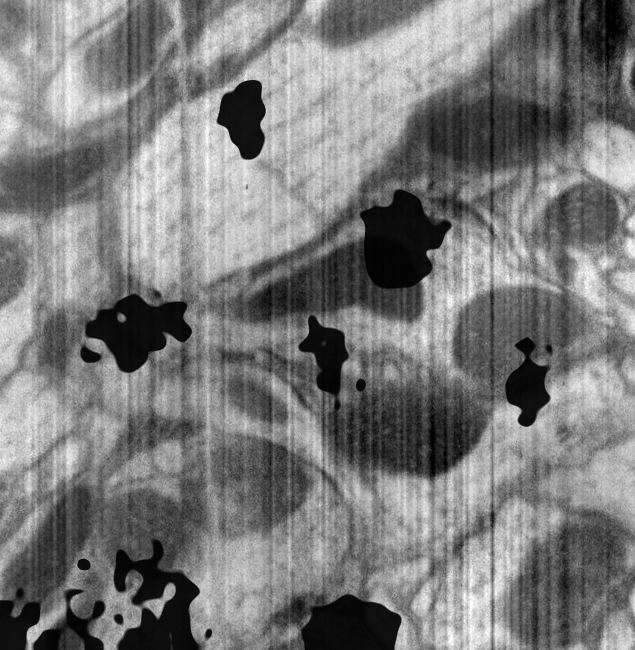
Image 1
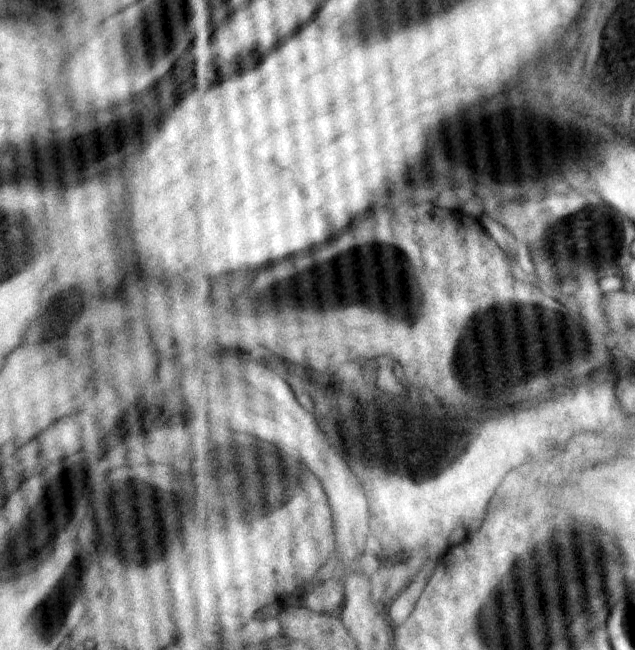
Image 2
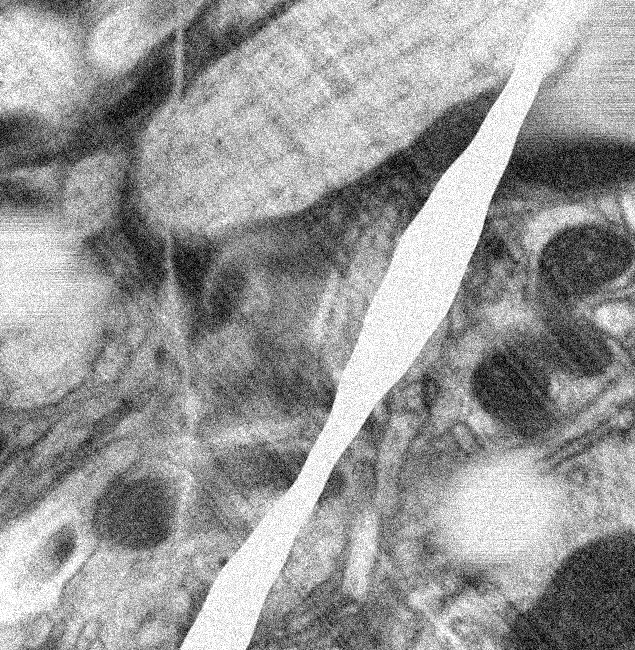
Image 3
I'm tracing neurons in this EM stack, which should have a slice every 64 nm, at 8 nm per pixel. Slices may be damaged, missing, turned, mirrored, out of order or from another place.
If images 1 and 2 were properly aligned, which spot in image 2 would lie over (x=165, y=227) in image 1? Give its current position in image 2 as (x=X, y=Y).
(x=172, y=216)

